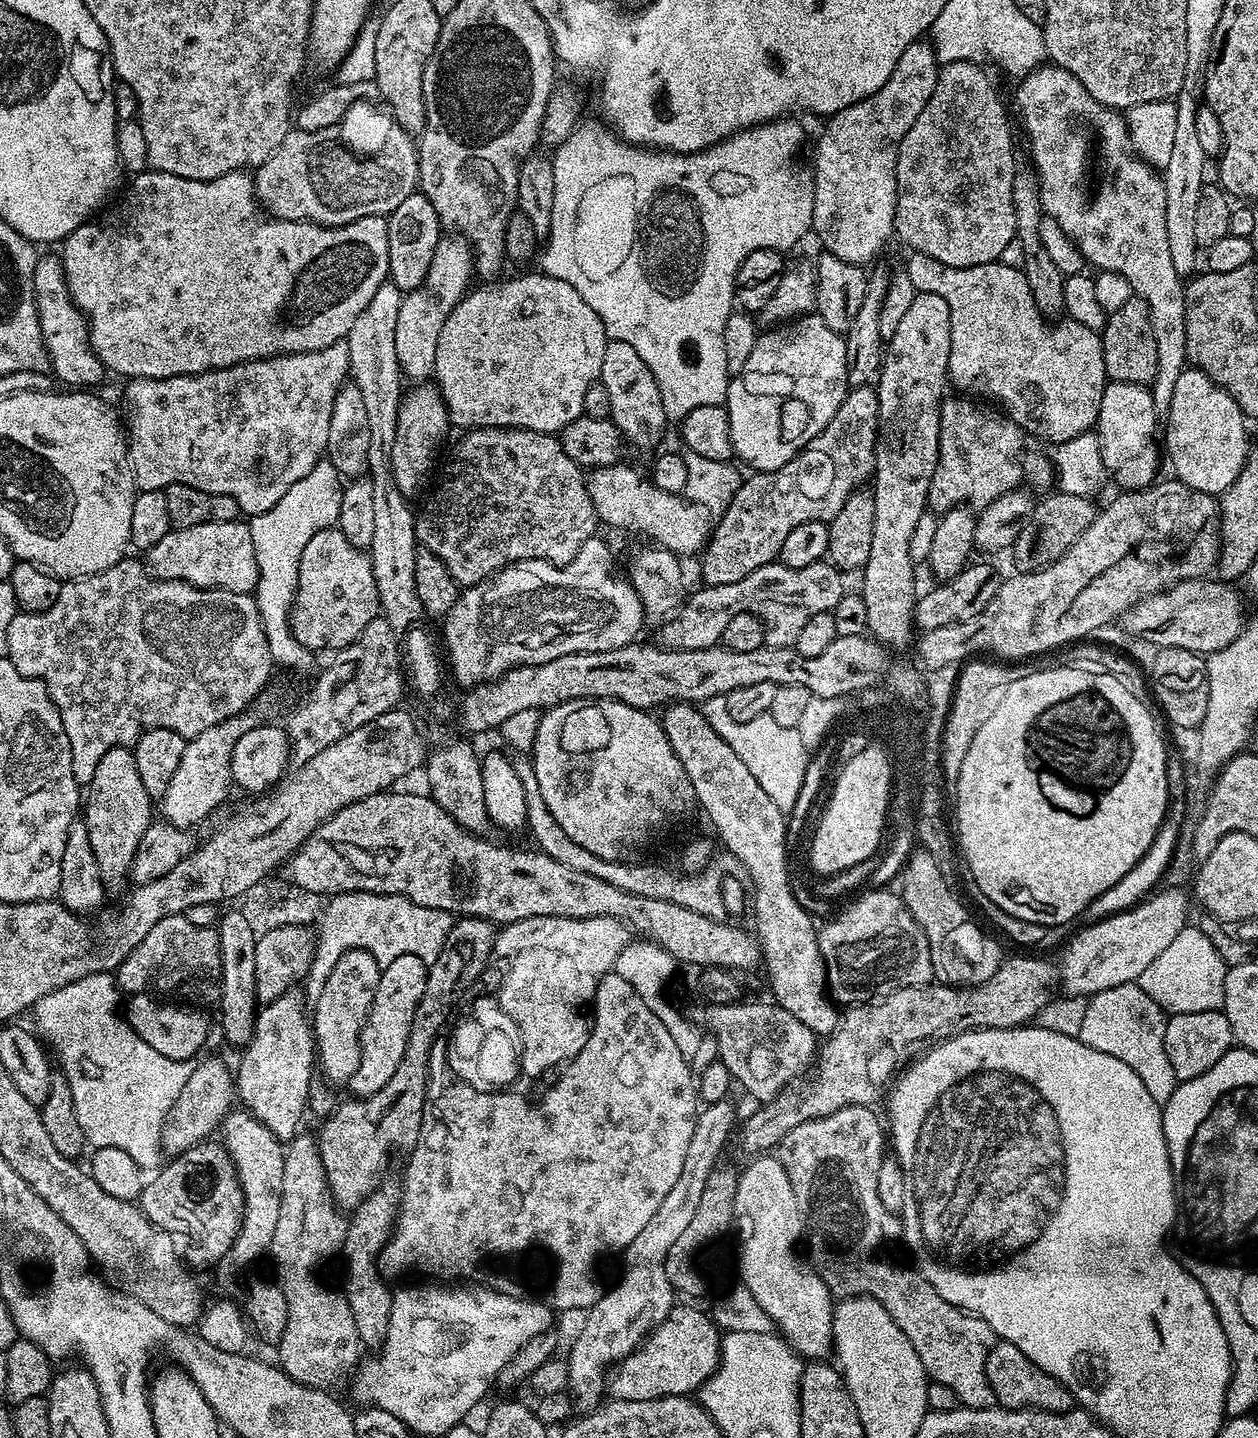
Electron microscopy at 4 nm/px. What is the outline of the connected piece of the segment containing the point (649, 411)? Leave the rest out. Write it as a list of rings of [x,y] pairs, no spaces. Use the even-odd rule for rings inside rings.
[[[609,340],[602,362],[599,383],[606,386],[610,394],[610,419],[620,427],[621,433],[629,445],[656,444],[664,436],[664,423],[669,423],[669,413],[664,410],[664,396],[658,394],[658,382],[650,374],[650,366],[642,362],[638,350],[626,342]]]

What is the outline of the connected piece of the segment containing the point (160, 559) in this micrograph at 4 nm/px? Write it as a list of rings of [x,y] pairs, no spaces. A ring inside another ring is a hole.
[[[240,518],[230,522],[202,522],[202,526],[173,528],[166,538],[162,538],[162,542],[158,542],[158,546],[147,549],[146,556],[147,567],[157,580],[184,580],[196,588],[221,588],[249,594],[256,591],[258,562],[254,554],[254,542],[250,538],[248,524]]]

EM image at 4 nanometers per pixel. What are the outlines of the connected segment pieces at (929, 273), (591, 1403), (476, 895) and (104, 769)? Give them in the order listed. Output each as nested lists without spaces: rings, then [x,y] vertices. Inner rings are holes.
[[[912,252],[909,257],[902,264],[902,270],[908,275],[908,281],[916,287],[916,291],[938,294],[946,298],[946,306],[950,306],[948,379],[953,389],[961,388],[964,391],[961,393],[971,394],[985,401],[997,400],[1001,404],[999,407],[1003,415],[1024,429],[1029,437],[1037,441],[1049,440],[1049,445],[1052,446],[1070,442],[1070,438],[1078,438],[1084,432],[1095,429],[1096,420],[1100,416],[1104,386],[1109,383],[1101,333],[1067,318],[1057,319],[1055,323],[1049,322],[1038,310],[1023,271],[1014,266],[997,262],[955,268],[930,258],[930,254]],[[982,362],[988,370],[984,374],[980,372]]]
[[[723,1100],[703,1107],[697,1113],[693,1137],[690,1138],[678,1180],[674,1182],[670,1193],[666,1194],[662,1205],[658,1206],[657,1213],[646,1222],[645,1228],[624,1251],[625,1257],[628,1256],[631,1260],[624,1277],[613,1288],[609,1287],[593,1308],[587,1309],[585,1316],[588,1317],[572,1344],[572,1353],[567,1353],[566,1356],[568,1388],[576,1395],[577,1402],[584,1410],[597,1407],[605,1399],[606,1370],[627,1358],[678,1303],[678,1293],[666,1276],[665,1256],[669,1253],[670,1246],[674,1246],[675,1241],[690,1226],[706,1182],[719,1163],[720,1150],[726,1144],[728,1131],[731,1130],[732,1123],[733,1128],[737,1123],[736,1112],[730,1105],[728,1100]]]
[[[385,790],[374,794],[365,800],[354,802],[350,806],[346,806],[342,810],[338,810],[326,822],[322,822],[310,836],[306,838],[303,845],[297,852],[293,853],[287,861],[286,869],[292,875],[292,880],[297,884],[301,893],[312,893],[321,897],[334,897],[344,892],[366,891],[373,892],[380,895],[402,895],[410,900],[410,902],[417,903],[418,906],[432,907],[434,910],[446,911],[455,914],[457,917],[463,918],[466,916],[477,916],[480,920],[491,920],[493,925],[503,926],[505,924],[513,924],[522,918],[534,918],[535,916],[561,916],[562,918],[614,918],[620,920],[623,924],[627,924],[633,933],[636,932],[640,936],[645,936],[657,949],[664,949],[677,962],[685,960],[688,964],[700,964],[699,966],[715,966],[718,968],[727,968],[729,970],[737,970],[742,968],[748,970],[750,968],[758,969],[762,964],[762,955],[760,945],[755,935],[743,932],[740,928],[731,928],[728,922],[716,923],[710,918],[703,917],[695,913],[694,910],[684,909],[680,905],[672,904],[670,901],[659,901],[658,898],[638,897],[634,894],[627,893],[626,890],[617,888],[604,882],[600,878],[594,878],[591,874],[584,874],[581,871],[572,870],[569,866],[564,866],[561,862],[556,862],[554,858],[548,856],[546,853],[539,850],[533,852],[519,852],[516,848],[503,848],[500,844],[491,844],[488,840],[483,840],[483,835],[475,832],[470,832],[459,825],[454,820],[450,813],[442,808],[432,797],[428,794],[419,796],[416,792],[396,792],[400,790]]]
[[[111,748],[102,754],[102,762],[98,762],[94,778],[86,786],[82,819],[90,834],[90,846],[94,850],[105,889],[112,891],[113,888],[123,893],[124,880],[126,884],[138,842],[142,842],[142,834],[146,834],[154,822],[154,797],[146,794],[146,786],[142,786],[142,778],[138,775],[135,755],[128,748]]]

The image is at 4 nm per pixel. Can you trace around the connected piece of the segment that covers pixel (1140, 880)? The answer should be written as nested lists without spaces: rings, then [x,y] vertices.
[[[1175,750],[1169,751],[1166,758],[1166,778],[1168,779],[1168,809],[1164,811],[1164,820],[1160,824],[1158,834],[1154,834],[1154,842],[1150,842],[1146,854],[1142,854],[1142,858],[1138,858],[1136,865],[1126,874],[1122,874],[1122,878],[1118,878],[1118,882],[1114,882],[1114,886],[1110,886],[1110,890],[1098,894],[1098,898],[1094,898],[1094,902],[1090,902],[1086,906],[1086,910],[1080,912],[1079,919],[1084,920],[1085,925],[1097,924],[1098,921],[1105,920],[1107,916],[1117,916],[1120,912],[1127,912],[1128,909],[1135,908],[1163,878],[1164,871],[1167,870],[1168,863],[1171,862],[1172,855],[1176,852],[1176,843],[1180,838],[1182,839],[1181,828],[1186,814],[1186,788],[1190,779],[1189,769],[1184,769],[1184,760]]]

